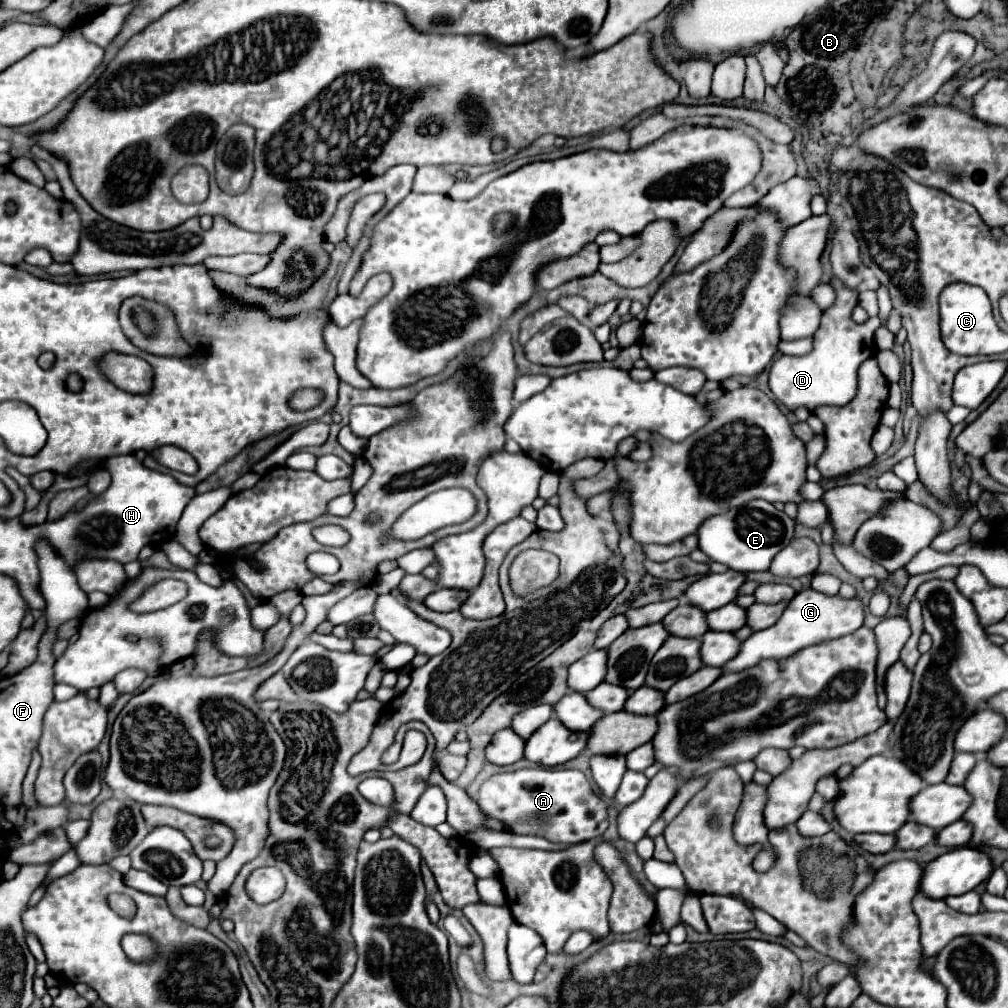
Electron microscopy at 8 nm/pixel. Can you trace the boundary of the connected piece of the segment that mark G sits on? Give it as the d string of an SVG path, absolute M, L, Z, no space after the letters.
M807 588L807 590L801 590L799 594L795 594L795 598L789 602L785 612L781 614L781 618L771 628L753 632L741 644L741 652L737 654L737 658L733 658L727 666L723 666L723 670L735 672L735 670L751 668L765 658L787 658L787 656L795 654L795 650L801 650L815 642L841 638L845 634L855 632L861 626L863 626L863 604L857 596L853 596L853 598L841 598L839 594L827 596L823 592Z

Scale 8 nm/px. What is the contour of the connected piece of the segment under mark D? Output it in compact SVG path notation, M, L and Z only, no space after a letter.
M831 280L837 292L837 300L831 308L823 312L821 326L815 332L813 350L805 356L781 356L773 362L769 370L769 388L775 398L787 406L791 412L797 408L807 408L813 412L817 406L845 406L857 394L857 370L859 366L875 356L873 332L877 326L855 324L851 318L857 306L857 292L847 290L841 282Z

